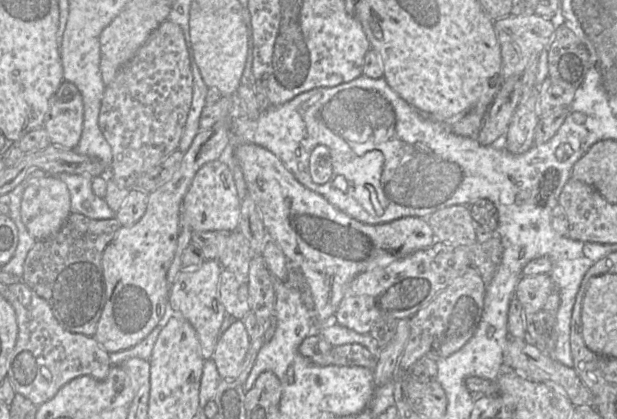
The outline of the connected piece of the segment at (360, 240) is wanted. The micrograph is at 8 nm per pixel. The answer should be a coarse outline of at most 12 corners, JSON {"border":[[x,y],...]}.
{"border":[[259,145],[232,153],[317,325],[358,274],[427,249],[425,218],[353,219]]}

